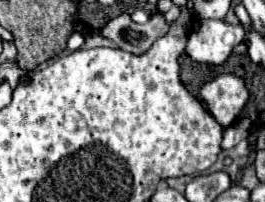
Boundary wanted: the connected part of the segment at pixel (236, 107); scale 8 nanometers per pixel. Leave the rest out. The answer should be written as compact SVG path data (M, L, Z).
M222 74L206 82L200 90L202 100L208 104L210 114L220 122L222 128L228 128L248 100L248 90L244 80L234 74Z

